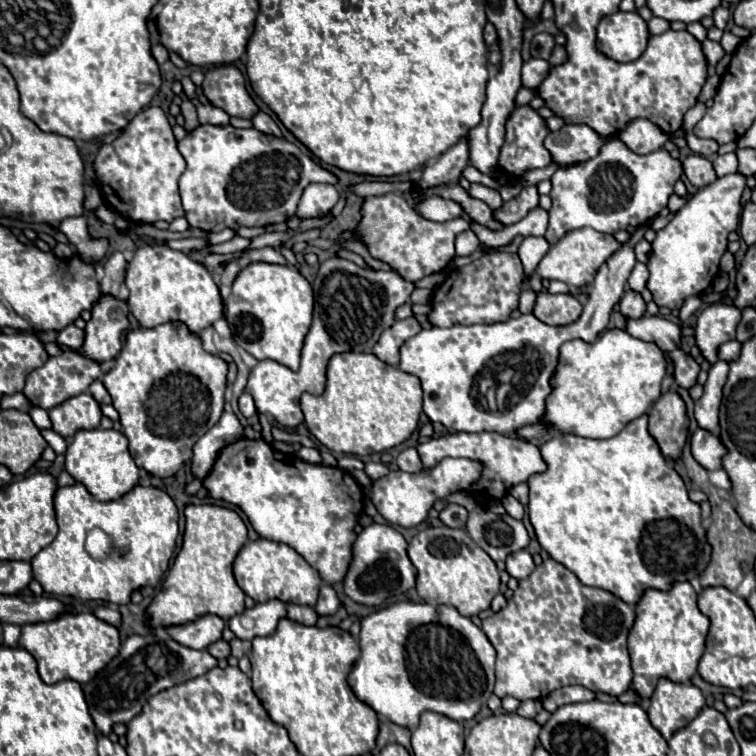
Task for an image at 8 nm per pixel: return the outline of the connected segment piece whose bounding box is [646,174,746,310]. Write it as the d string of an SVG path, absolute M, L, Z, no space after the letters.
M728 174L698 190L682 210L674 214L666 228L656 232L652 252L646 262L650 278L648 290L658 306L680 310L690 296L698 296L708 290L714 278L720 274L720 258L726 252L728 234L738 228L740 220L740 196L746 186L746 178L740 174Z

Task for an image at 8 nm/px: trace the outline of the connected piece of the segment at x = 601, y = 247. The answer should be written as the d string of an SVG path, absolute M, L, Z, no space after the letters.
M578 228L568 232L568 236L562 236L556 244L550 246L546 256L536 266L536 274L544 280L560 280L568 286L580 288L594 282L596 270L610 258L612 252L616 252L620 242L612 234L602 234L592 228Z

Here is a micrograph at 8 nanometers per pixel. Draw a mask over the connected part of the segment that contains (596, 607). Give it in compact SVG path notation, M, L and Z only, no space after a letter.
M548 558L528 578L520 580L508 606L494 616L482 620L482 630L496 648L496 688L498 698L514 696L518 700L544 698L562 686L580 684L592 692L620 696L632 686L632 664L628 654L628 632L634 624L634 608L614 594L584 586L574 572Z

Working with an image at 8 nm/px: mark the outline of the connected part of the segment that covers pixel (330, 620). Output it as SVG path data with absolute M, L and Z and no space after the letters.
M341 602L340 608L334 616L319 617L318 626L337 626L347 616L348 613L344 608L343 602Z

